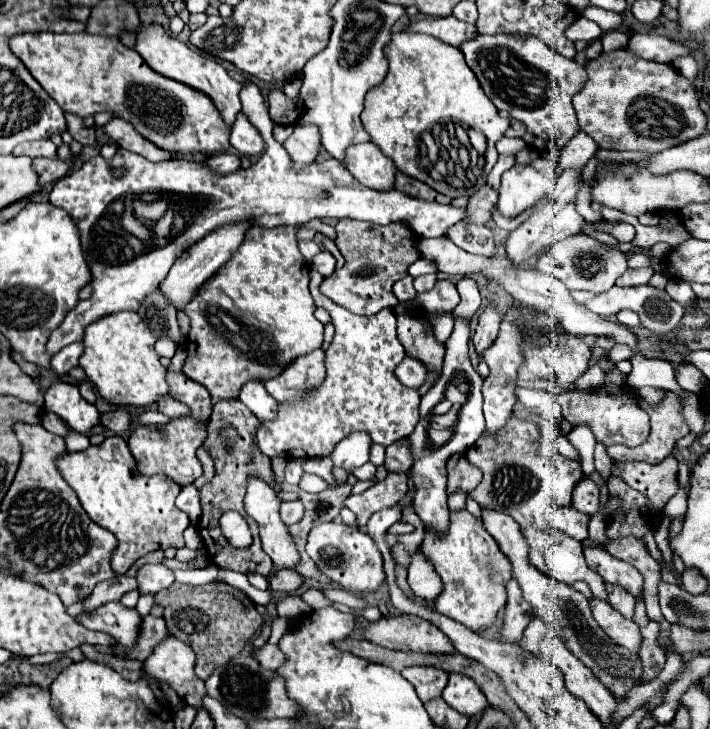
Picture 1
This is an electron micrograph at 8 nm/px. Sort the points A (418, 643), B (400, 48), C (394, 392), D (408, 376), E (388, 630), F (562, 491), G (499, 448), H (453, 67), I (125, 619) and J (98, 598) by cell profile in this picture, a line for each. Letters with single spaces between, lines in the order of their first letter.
A E
B H
C
D
F G
I
J

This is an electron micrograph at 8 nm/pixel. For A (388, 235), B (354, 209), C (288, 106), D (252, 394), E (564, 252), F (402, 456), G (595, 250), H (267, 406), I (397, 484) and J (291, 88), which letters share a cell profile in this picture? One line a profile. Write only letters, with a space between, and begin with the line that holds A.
A
B
C
D H
E G
F
I
J

